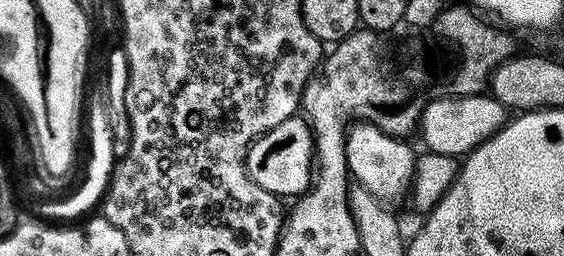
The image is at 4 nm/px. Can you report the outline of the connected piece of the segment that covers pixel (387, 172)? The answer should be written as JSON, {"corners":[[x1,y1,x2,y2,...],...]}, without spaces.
{"corners":[[364,121,352,124,346,134,345,158,350,176,356,184,365,187,375,199,388,207,395,207,412,188,417,155,407,144,406,140,390,136]]}

